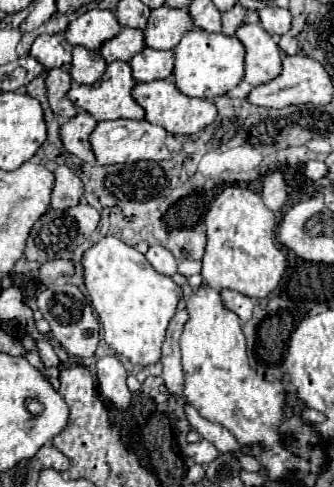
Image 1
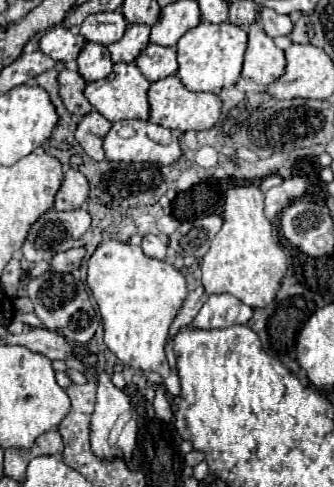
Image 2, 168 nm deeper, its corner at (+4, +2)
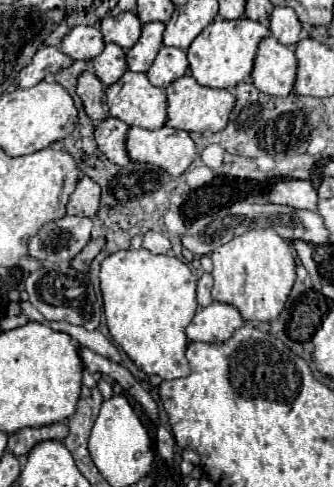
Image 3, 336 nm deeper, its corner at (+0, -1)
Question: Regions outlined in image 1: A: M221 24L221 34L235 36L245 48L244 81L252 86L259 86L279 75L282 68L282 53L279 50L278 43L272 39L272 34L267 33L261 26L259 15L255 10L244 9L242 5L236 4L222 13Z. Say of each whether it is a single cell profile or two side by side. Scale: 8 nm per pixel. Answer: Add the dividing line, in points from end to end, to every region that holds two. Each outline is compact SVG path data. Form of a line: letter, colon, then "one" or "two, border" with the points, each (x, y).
A: two, border (259, 24), (241, 24), (234, 31), (234, 35)

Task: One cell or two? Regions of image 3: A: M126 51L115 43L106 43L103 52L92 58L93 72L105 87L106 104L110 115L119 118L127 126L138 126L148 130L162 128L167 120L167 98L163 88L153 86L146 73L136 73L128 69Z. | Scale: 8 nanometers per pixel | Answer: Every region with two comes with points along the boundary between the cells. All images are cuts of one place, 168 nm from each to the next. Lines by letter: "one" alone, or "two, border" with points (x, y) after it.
A: two, border (128, 69), (118, 79), (105, 87)

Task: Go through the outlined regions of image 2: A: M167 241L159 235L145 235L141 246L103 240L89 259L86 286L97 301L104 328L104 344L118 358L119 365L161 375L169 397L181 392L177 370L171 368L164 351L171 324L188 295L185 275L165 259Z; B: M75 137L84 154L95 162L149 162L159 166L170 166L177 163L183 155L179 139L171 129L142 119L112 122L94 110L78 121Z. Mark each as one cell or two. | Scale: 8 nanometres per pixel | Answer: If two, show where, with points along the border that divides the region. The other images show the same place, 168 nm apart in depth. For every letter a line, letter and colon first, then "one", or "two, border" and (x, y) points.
A: two, border (141, 246), (140, 248), (149, 256), (164, 260)
B: two, border (113, 122), (102, 143), (106, 159)

